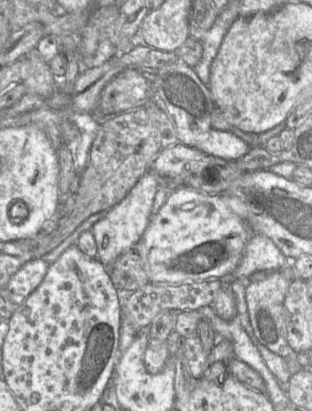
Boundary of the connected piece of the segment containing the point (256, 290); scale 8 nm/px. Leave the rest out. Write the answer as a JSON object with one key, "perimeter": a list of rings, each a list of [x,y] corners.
{"perimeter":[[[282,270],[269,272],[260,280],[251,281],[246,287],[246,303],[250,324],[258,341],[271,352],[286,359],[295,353],[288,345],[286,339],[286,319],[284,299],[291,279]]]}

